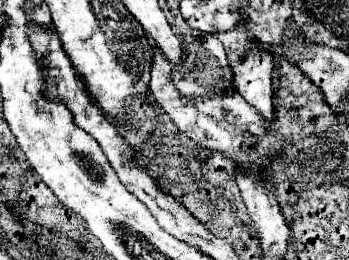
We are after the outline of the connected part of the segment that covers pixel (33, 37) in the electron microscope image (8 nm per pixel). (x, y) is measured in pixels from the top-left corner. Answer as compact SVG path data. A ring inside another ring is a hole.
M29 23L27 35L29 35L29 41L31 41L33 49L35 49L35 57L41 57L41 55L47 51L47 45L49 45L49 37L51 37L51 33L45 33L43 29L37 29L35 25Z

